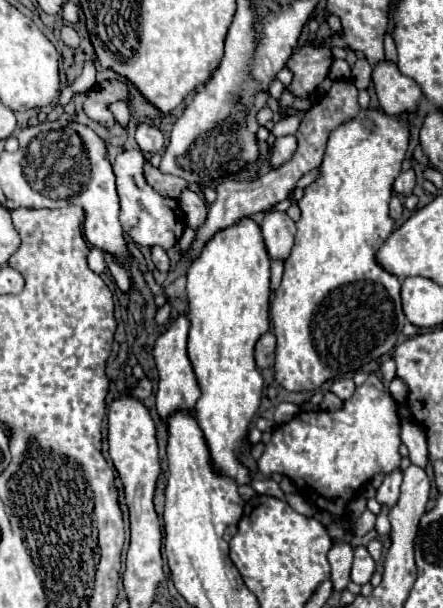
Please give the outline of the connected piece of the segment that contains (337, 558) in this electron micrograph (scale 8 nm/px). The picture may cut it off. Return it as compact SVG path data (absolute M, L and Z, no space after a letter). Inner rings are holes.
M335 542L329 550L329 564L331 564L331 582L333 590L341 592L349 584L351 574L351 562L353 562L353 548L347 542Z

